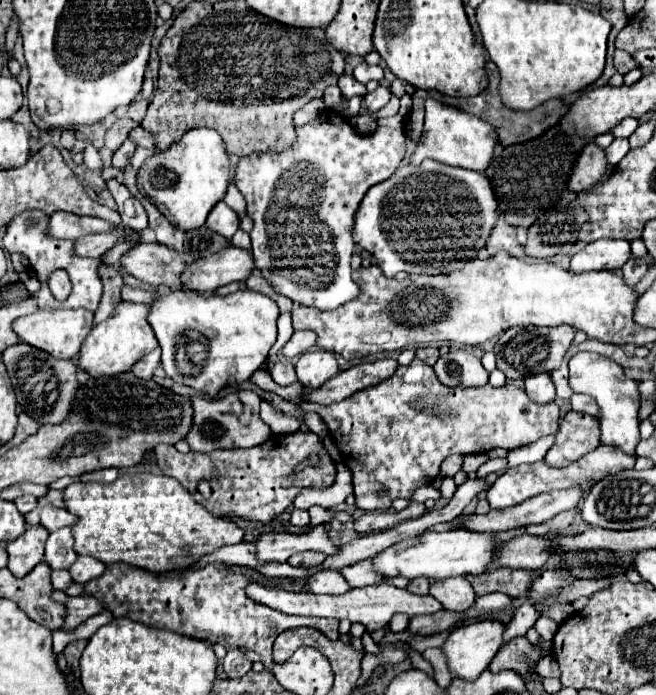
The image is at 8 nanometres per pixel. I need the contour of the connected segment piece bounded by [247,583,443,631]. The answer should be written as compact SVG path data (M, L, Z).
M253 583L247 587L247 595L255 599L257 603L263 603L271 609L277 609L287 615L303 615L303 617L333 617L333 619L349 619L351 623L363 623L367 631L385 629L389 619L395 613L405 613L409 617L415 615L433 615L441 611L441 603L431 595L415 595L407 589L397 589L391 583L381 585L369 585L361 589L351 589L345 595L315 595L315 593L293 593L283 589L267 589L259 583Z

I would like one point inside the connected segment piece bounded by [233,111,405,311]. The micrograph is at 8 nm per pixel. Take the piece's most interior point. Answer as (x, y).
(302, 201)

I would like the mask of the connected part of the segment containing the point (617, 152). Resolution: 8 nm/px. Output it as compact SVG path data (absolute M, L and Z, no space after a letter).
M615 139L605 151L607 151L605 155L607 155L609 163L611 163L611 165L613 165L613 163L617 165L619 159L627 155L627 151L629 151L629 141L627 141L627 139Z

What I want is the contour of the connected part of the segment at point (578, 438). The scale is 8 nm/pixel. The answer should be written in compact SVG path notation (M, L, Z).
M569 411L561 421L561 429L555 435L553 447L545 455L545 463L557 467L571 465L601 445L599 435L599 421L595 417Z

